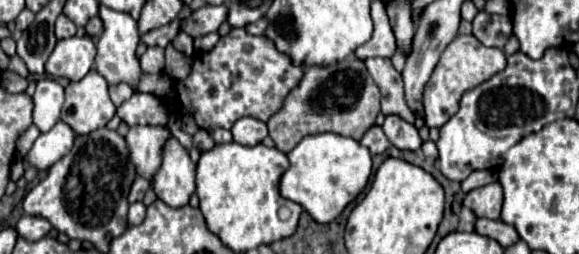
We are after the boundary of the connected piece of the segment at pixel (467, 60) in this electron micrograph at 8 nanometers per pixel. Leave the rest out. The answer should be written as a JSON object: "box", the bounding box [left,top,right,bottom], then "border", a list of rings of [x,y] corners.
{"box":[422,36,506,126],"border":[[[456,36],[440,54],[440,62],[436,64],[422,96],[424,106],[424,120],[426,126],[444,126],[456,112],[458,102],[466,90],[476,88],[484,80],[492,78],[496,72],[506,68],[506,54],[500,48],[488,48],[482,42],[478,42],[474,36]]]}

